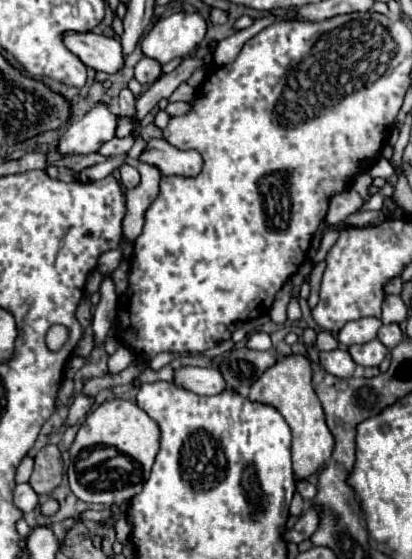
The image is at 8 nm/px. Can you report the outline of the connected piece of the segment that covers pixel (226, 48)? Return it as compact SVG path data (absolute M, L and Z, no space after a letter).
M272 16L260 18L260 20L256 20L250 28L240 30L240 32L236 32L234 36L222 40L222 42L216 46L216 50L214 50L214 66L226 66L226 64L230 64L230 62L238 56L242 44L248 42L248 40L250 40L252 36L256 36L258 32L262 32L270 22L274 22Z

